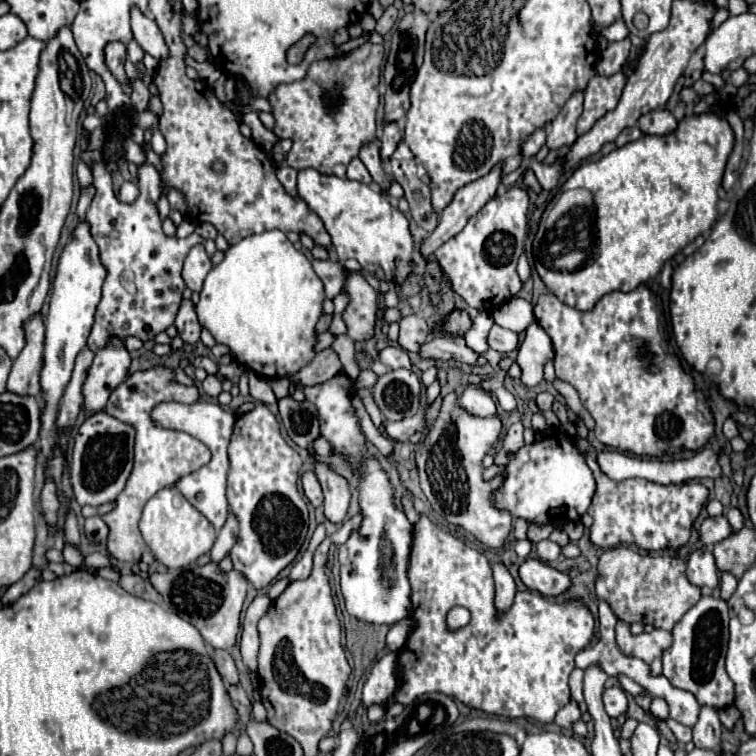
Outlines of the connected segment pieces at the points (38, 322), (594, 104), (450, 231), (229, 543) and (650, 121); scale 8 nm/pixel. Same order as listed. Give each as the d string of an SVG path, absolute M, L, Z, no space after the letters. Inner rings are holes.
M41 315L31 317L25 323L27 345L21 355L13 361L7 391L17 395L35 395L39 397L39 371L43 359L43 339L45 339L45 325Z
M617 73L611 77L595 75L589 81L587 91L585 91L583 113L577 121L577 133L579 135L585 135L597 123L597 119L601 119L607 111L611 111L617 105L623 87L625 87L623 73Z
M493 167L485 177L461 187L451 205L447 205L439 217L437 229L421 243L419 247L419 259L427 259L433 255L445 241L455 237L497 191L501 183L501 167Z
M229 513L227 521L225 521L225 525L221 527L221 531L219 531L219 535L217 535L217 541L215 541L213 549L211 549L211 561L219 563L219 561L231 551L231 547L233 547L235 541L237 541L237 533L239 533L237 517L233 517L233 513Z
M655 109L639 119L639 129L647 135L667 135L677 129L677 119L667 109Z

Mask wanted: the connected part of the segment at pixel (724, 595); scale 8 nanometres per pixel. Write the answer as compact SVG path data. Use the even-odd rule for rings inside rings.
M721 573L721 599L729 601L735 589L737 589L737 579L731 573Z

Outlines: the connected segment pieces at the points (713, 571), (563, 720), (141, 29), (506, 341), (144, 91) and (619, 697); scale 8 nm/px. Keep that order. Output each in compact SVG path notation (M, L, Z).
M697 549L687 561L687 579L697 587L715 589L719 585L719 571L709 549Z
M573 699L569 701L569 705L565 705L565 707L555 715L555 723L561 725L561 727L571 727L571 723L577 721L577 719L581 719L581 713L579 713L579 707L577 707L577 703L575 703Z
M133 9L131 13L131 29L135 35L135 41L141 45L141 49L149 55L153 55L155 59L165 59L169 57L169 49L165 45L165 39L157 27L157 23L153 21L153 17L143 15L139 9Z
M493 325L491 327L491 331L487 335L487 343L489 343L491 349L495 349L499 353L509 353L509 351L517 349L517 345L519 345L517 333L507 331L507 329L499 327L499 325Z
M135 79L133 81L133 93L131 93L131 105L133 105L133 109L137 113L145 111L149 107L149 99L151 99L151 93L149 93L147 85L141 79Z
M607 687L603 691L603 705L609 717L619 717L627 711L627 697L621 687Z

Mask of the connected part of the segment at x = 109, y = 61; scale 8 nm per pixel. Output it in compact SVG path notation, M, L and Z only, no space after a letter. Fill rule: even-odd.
M113 41L105 47L105 65L107 69L113 73L113 77L123 85L123 93L129 95L129 77L125 75L125 69L123 69L123 63L125 63L125 57L127 57L127 47L119 41Z

